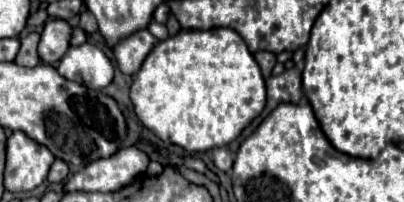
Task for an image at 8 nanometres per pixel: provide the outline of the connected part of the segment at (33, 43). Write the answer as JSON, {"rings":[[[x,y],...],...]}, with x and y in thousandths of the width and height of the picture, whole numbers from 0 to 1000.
{"rings":[[[74,158],[69,178],[50,188],[54,238],[50,267],[40,277],[40,317],[50,327],[94,327],[99,317],[99,277],[94,277],[94,208],[99,208],[99,168],[94,158]]]}

